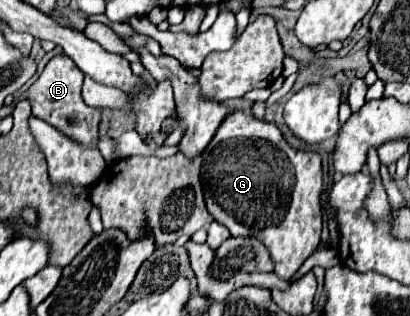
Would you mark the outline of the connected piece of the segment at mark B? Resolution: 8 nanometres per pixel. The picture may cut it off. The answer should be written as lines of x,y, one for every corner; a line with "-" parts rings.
63,53
55,55
49,59
45,69
41,71
39,79
23,93
19,99
29,97
31,99
31,109
33,115
47,121
55,129
59,129
63,135
71,137
75,143
81,143
85,147
97,147
99,141
99,121
101,121
101,109
99,107
89,107
81,99
81,87
83,87
83,73
81,69

